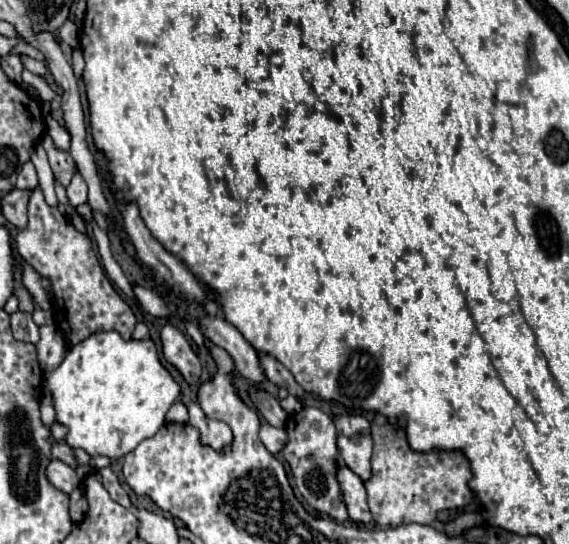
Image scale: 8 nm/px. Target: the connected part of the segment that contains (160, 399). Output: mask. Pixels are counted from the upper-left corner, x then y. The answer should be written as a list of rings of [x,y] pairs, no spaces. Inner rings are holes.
[[[98,332],[72,346],[62,364],[46,376],[44,388],[52,394],[56,422],[68,428],[64,442],[70,448],[82,448],[88,456],[122,458],[142,440],[152,438],[164,424],[168,408],[180,396],[180,386],[160,364],[152,340],[122,340],[118,332]]]

